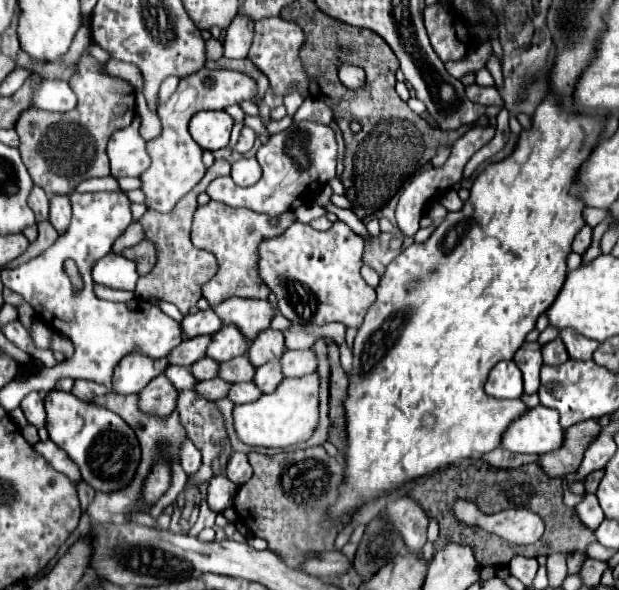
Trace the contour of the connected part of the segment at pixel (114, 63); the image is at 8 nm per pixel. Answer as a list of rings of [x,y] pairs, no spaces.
[[[109,60],[101,66],[101,70],[105,74],[111,74],[115,78],[121,78],[125,80],[127,84],[131,84],[135,90],[141,90],[143,88],[143,76],[139,72],[139,68],[135,68],[135,64],[127,64],[127,62],[121,62],[121,60]]]

